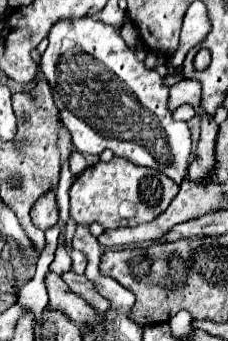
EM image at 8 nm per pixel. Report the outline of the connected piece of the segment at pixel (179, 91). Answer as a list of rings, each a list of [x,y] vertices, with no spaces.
[[[181,79],[171,87],[171,102],[168,102],[168,108],[174,111],[182,104],[190,104],[197,109],[199,97],[201,97],[201,83],[191,79]]]

